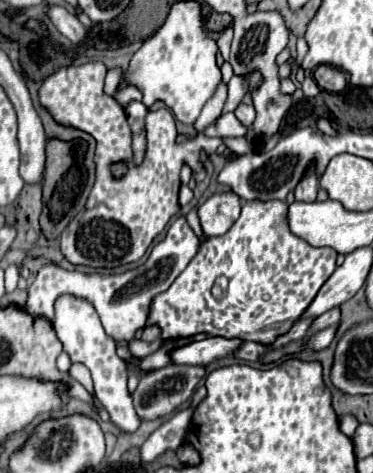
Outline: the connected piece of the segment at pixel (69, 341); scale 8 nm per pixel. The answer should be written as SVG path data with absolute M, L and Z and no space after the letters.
M60 297L60 301L56 301L54 329L56 329L58 339L64 345L64 351L70 355L70 361L82 363L90 369L96 397L110 413L112 423L122 431L128 431L128 433L136 431L140 425L140 419L134 411L132 395L126 385L126 381L128 381L126 361L116 355L116 341L106 335L104 327L100 325L96 309L92 309L92 305L88 305L88 301L80 301L78 297Z

